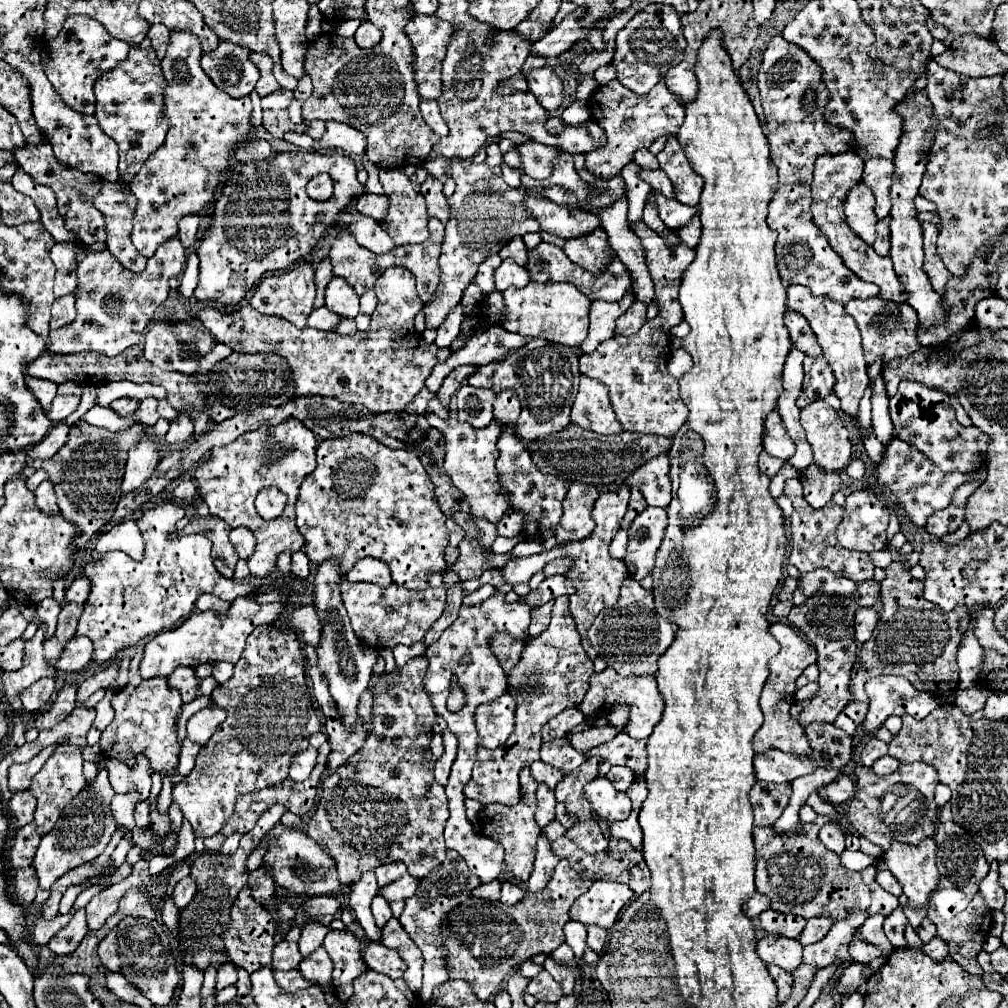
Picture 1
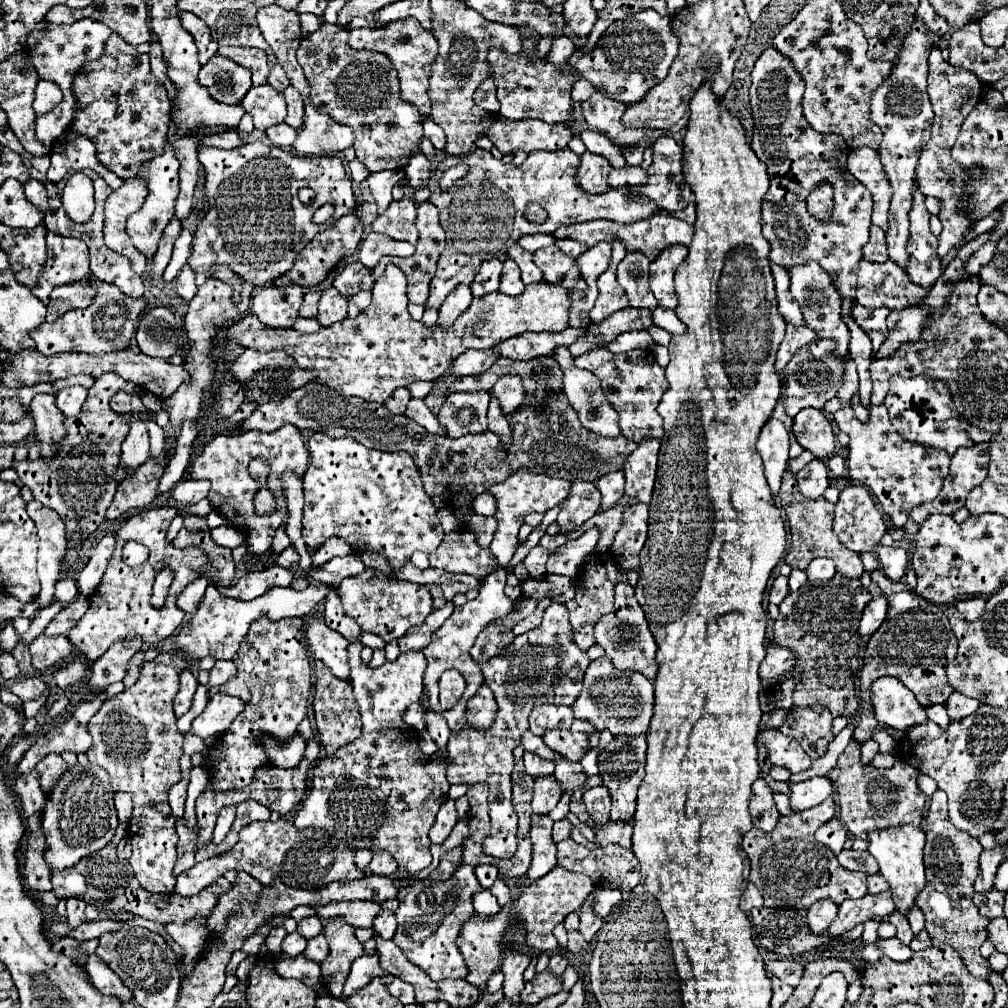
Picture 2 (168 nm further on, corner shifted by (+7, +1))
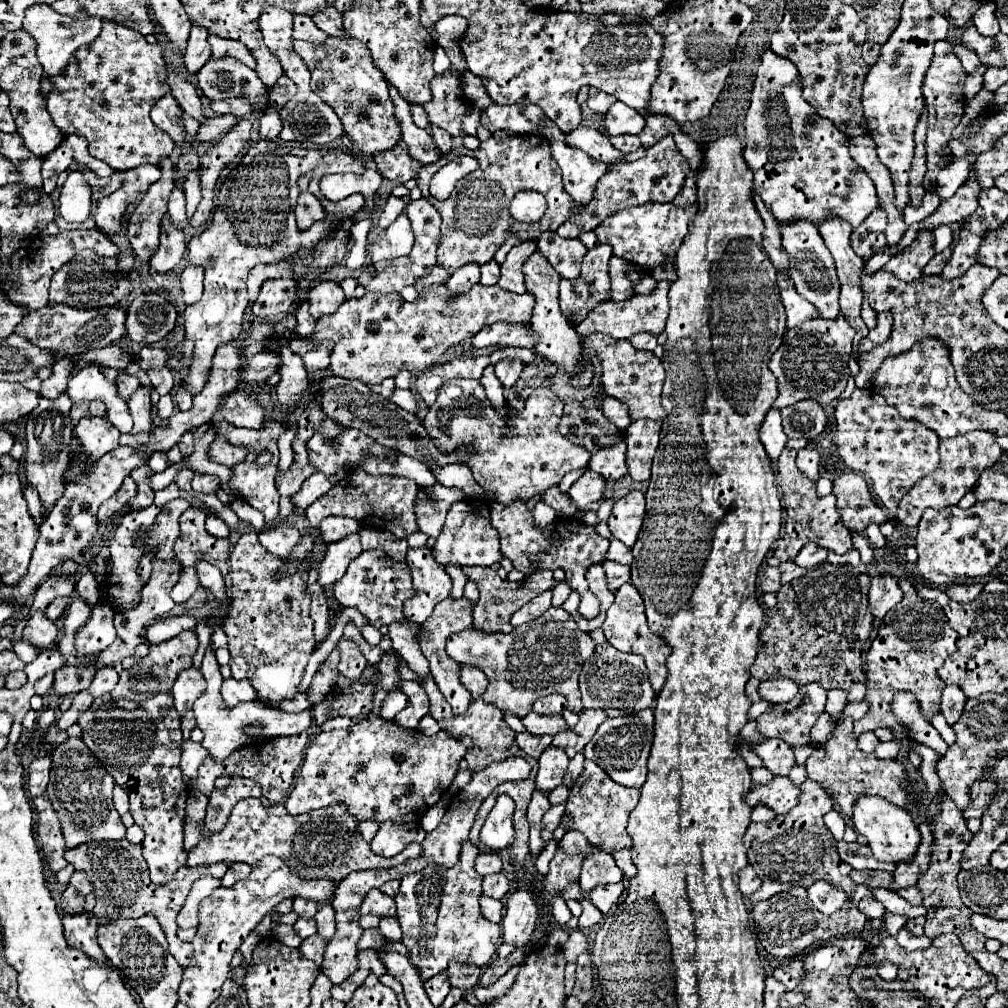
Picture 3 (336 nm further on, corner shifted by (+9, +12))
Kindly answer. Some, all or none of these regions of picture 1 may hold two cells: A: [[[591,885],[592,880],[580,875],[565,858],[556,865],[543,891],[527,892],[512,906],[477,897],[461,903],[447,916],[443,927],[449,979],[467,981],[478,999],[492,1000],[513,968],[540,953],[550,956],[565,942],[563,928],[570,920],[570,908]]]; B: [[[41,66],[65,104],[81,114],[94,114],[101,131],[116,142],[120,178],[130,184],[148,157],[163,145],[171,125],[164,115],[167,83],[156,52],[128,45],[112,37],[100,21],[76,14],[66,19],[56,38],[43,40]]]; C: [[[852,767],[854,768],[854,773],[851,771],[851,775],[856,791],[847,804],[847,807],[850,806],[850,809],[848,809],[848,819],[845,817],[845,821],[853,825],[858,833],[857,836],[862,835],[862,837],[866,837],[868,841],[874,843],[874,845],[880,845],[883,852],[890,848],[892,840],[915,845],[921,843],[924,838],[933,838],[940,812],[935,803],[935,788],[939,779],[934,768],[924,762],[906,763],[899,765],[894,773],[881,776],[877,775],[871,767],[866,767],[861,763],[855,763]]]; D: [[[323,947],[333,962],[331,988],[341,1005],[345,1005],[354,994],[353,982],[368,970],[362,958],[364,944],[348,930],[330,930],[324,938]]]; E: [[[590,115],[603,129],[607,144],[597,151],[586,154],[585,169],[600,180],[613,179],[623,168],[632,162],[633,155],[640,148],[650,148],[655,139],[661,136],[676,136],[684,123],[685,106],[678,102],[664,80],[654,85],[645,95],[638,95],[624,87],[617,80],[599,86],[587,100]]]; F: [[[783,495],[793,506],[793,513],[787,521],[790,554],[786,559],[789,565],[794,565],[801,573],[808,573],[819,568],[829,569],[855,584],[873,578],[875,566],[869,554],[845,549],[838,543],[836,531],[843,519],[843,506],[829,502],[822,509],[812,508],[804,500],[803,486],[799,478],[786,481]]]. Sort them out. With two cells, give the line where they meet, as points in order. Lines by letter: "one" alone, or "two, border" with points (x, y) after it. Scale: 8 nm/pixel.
A: one
B: two, border (130, 45), (125, 57), (92, 84), (95, 98), (94, 113)
C: one
D: one
E: one
F: one

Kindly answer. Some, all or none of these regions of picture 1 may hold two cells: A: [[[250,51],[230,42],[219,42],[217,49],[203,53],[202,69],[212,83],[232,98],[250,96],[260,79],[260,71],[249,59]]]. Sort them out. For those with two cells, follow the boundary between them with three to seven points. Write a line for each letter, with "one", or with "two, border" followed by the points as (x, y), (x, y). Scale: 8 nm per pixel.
A: one

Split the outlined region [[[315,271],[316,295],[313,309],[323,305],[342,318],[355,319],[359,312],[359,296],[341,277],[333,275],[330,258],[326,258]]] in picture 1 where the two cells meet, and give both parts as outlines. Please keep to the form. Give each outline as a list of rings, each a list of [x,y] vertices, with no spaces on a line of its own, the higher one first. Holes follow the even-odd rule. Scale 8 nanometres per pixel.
[[[326,258],[319,265],[315,271],[314,284],[316,288],[316,295],[314,299],[313,309],[318,309],[325,305],[325,290],[331,279],[334,278],[333,269],[330,264],[330,258]]]
[[[341,277],[331,279],[325,290],[325,306],[328,311],[342,318],[355,319],[359,312],[359,296]]]

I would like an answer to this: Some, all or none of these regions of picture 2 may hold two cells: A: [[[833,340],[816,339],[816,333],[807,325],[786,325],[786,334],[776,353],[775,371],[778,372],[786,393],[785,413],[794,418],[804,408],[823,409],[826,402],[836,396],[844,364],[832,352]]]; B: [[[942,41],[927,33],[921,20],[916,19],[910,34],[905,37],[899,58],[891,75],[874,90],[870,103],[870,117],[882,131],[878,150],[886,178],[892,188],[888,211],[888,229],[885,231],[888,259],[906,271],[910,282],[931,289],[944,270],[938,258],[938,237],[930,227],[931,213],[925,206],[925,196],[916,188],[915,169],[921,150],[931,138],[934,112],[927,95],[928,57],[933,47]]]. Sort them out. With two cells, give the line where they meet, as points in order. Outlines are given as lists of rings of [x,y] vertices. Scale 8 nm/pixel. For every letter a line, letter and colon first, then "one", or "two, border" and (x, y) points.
A: two, border (815, 339), (800, 347), (788, 359), (784, 367), (784, 384)
B: two, border (916, 189), (912, 192), (908, 212), (909, 236), (905, 249), (909, 255), (906, 270)

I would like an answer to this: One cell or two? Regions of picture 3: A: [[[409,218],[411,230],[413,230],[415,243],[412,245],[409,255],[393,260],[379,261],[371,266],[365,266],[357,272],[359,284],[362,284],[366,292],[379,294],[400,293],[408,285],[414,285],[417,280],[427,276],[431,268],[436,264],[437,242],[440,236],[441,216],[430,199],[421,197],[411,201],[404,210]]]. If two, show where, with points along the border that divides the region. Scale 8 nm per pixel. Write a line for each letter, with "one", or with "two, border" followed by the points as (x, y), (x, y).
A: one

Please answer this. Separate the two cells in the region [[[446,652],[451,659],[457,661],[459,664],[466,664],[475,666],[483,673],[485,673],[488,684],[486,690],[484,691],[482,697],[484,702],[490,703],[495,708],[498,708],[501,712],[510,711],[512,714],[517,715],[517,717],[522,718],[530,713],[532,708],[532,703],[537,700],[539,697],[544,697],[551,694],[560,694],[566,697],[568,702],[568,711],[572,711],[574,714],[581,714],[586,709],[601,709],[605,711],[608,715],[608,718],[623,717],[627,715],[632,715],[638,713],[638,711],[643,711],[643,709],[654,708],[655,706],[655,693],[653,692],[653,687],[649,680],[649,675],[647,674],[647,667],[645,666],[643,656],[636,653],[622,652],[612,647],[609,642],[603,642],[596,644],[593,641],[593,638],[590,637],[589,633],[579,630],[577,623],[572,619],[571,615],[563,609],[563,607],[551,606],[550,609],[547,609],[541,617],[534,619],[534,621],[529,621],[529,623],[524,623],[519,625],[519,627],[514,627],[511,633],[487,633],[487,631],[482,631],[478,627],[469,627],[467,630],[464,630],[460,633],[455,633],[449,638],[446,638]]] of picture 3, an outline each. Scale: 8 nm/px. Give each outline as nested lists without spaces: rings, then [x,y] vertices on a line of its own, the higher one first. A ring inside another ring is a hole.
[[[551,606],[541,617],[514,627],[511,633],[487,633],[478,627],[469,627],[460,633],[446,638],[446,652],[451,659],[459,664],[475,666],[485,673],[488,684],[482,697],[501,712],[510,711],[522,718],[530,713],[532,703],[539,697],[560,694],[566,697],[568,711],[581,714],[584,711],[579,676],[587,658],[595,652],[596,643],[589,633],[579,630],[577,623],[563,607]]]
[[[609,642],[596,644],[595,652],[587,658],[587,662],[583,665],[578,682],[583,707],[601,709],[607,713],[608,718],[632,715],[655,706],[656,696],[643,656],[618,651]]]

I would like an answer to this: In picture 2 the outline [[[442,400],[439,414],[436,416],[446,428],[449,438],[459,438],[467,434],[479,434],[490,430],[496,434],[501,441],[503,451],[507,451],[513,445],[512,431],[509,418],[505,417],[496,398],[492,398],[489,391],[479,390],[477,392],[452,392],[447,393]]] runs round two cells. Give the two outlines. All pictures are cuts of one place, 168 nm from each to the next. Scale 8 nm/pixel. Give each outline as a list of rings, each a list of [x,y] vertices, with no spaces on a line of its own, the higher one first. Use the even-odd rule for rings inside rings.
[[[489,391],[452,392],[442,400],[436,416],[446,428],[449,438],[459,438],[467,434],[479,434],[488,430],[487,412],[491,400]]]
[[[491,398],[487,412],[488,430],[496,434],[501,441],[503,451],[513,445],[509,418],[505,417],[496,398]]]

